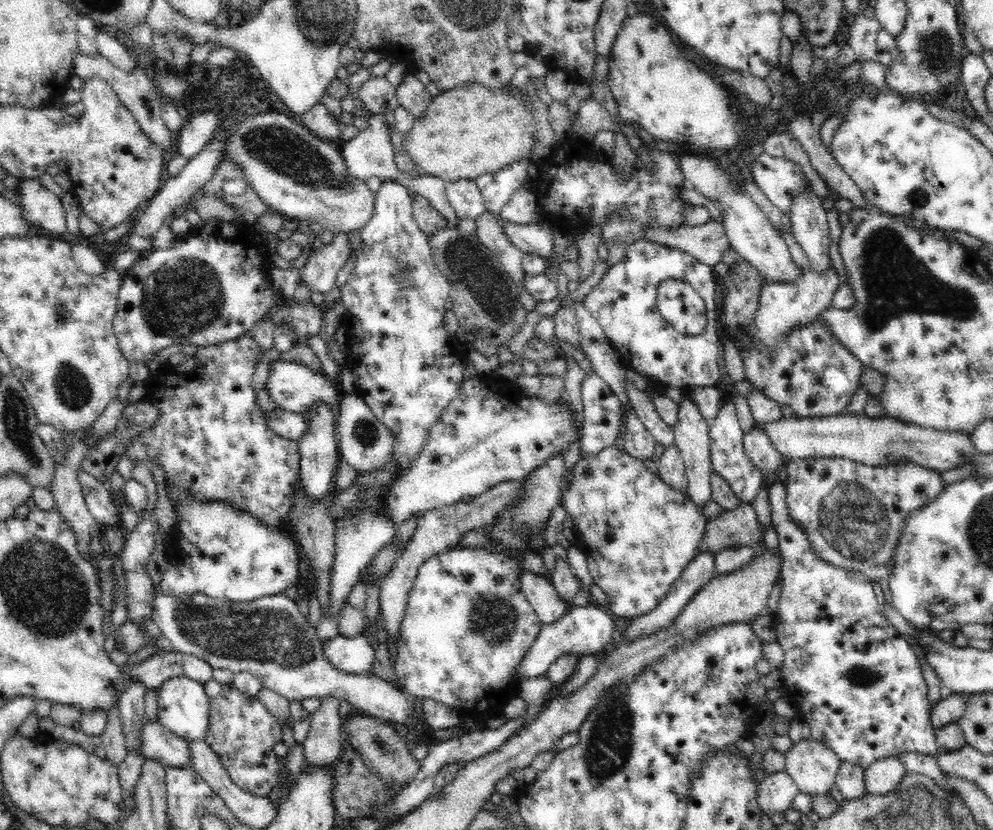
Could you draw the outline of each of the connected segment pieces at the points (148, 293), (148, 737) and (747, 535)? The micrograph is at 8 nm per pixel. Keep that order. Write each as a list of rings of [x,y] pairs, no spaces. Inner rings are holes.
[[[207,218],[202,219],[202,223],[193,226],[188,234],[181,235],[177,237],[173,242],[172,246],[168,249],[155,249],[153,248],[149,253],[144,254],[142,258],[137,258],[137,261],[129,270],[122,276],[123,280],[121,282],[119,292],[118,292],[118,306],[116,306],[116,316],[112,320],[114,325],[116,339],[118,339],[118,345],[120,345],[120,350],[124,355],[124,358],[128,362],[147,362],[148,360],[154,358],[164,348],[172,346],[172,344],[195,344],[200,347],[214,346],[220,344],[220,342],[230,342],[236,340],[241,336],[244,336],[246,332],[250,332],[251,328],[256,326],[256,322],[264,320],[268,314],[274,320],[275,326],[278,326],[280,322],[285,322],[293,333],[299,340],[304,340],[306,336],[316,336],[320,333],[320,329],[325,324],[325,310],[321,306],[316,306],[309,299],[303,301],[296,301],[294,299],[287,299],[279,294],[275,288],[272,286],[271,281],[268,280],[268,273],[273,268],[270,260],[270,250],[265,251],[264,246],[266,241],[264,238],[260,237],[254,228],[244,227],[236,225],[236,223],[228,223],[224,219]]]
[[[144,718],[144,726],[142,732],[142,748],[141,752],[148,759],[154,759],[161,762],[165,768],[192,768],[190,761],[190,747],[188,741],[179,738],[176,734],[164,729],[157,720],[148,720]]]
[[[740,502],[733,509],[709,519],[699,551],[716,554],[730,546],[755,546],[762,541],[755,508]]]

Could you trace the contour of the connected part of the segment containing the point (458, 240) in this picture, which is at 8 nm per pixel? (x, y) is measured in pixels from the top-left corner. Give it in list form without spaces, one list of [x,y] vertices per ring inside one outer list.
[[[416,194],[412,200],[413,217],[420,230],[428,237],[438,270],[450,283],[449,300],[453,302],[452,311],[458,317],[460,327],[465,331],[469,348],[475,347],[480,354],[484,354],[494,362],[497,358],[498,348],[508,346],[512,335],[521,330],[520,327],[526,320],[528,311],[524,309],[524,305],[520,302],[521,283],[509,277],[502,264],[476,235],[462,234],[458,229],[450,226],[449,220],[446,220],[427,198]]]

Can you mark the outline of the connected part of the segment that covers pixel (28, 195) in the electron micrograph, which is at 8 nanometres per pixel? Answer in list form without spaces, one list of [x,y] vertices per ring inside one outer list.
[[[21,179],[14,190],[20,195],[23,217],[29,224],[56,236],[68,232],[61,198],[44,187],[39,179]]]

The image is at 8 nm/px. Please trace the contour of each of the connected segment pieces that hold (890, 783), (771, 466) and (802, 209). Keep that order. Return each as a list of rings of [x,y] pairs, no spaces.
[[[897,756],[875,760],[864,771],[864,782],[868,794],[888,794],[904,785],[908,774]]]
[[[752,428],[744,433],[742,440],[746,455],[749,460],[763,473],[778,473],[782,466],[782,456],[775,450],[774,443],[770,443],[770,437],[766,437],[764,429]]]
[[[810,187],[800,191],[794,197],[789,212],[791,220],[790,231],[804,250],[805,256],[808,257],[808,261],[811,263],[808,268],[812,269],[812,271],[820,272],[832,267],[828,249],[832,241],[828,233],[830,226],[828,225],[828,221],[826,221],[826,214],[828,214],[828,211],[822,205],[822,198]]]

